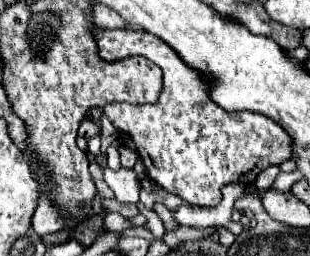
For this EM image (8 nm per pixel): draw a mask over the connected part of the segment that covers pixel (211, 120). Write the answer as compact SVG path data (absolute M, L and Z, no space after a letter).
M92 30L98 38L98 56L106 62L128 56L144 56L164 72L164 88L156 104L108 104L104 116L118 132L126 132L138 146L146 174L164 190L190 204L212 208L222 200L220 188L230 182L252 184L268 166L292 158L288 134L270 118L254 112L224 112L208 96L208 82L190 70L158 36L142 30Z

